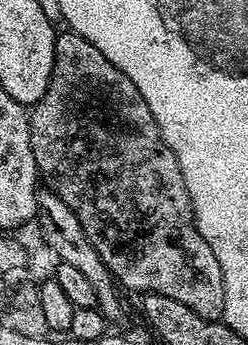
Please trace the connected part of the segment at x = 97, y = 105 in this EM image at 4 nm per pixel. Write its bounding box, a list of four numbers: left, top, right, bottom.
[29,30,224,321]

